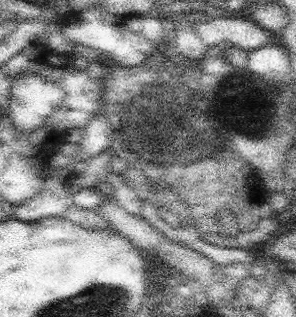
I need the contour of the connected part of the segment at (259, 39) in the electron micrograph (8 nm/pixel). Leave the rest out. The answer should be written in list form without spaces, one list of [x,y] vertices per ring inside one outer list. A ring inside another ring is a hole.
[[[212,16],[205,21],[193,21],[193,27],[209,50],[231,44],[250,52],[269,45],[268,39],[273,38],[271,32],[249,16],[242,19]]]

